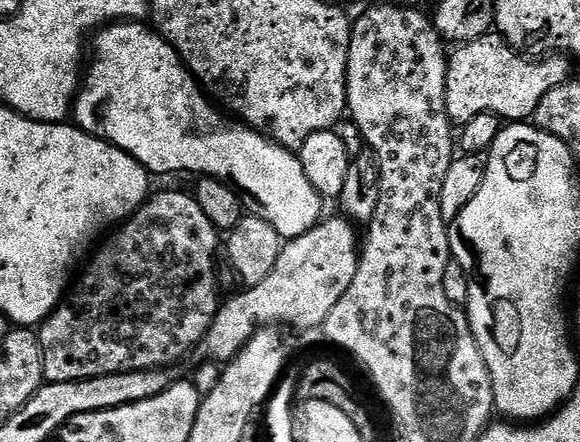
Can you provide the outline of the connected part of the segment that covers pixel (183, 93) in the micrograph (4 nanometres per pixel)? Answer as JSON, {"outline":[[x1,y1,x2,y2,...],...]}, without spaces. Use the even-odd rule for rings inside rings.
{"outline":[[126,19,110,23,96,34,93,62,89,65,89,74,86,77,84,74,73,106,72,116,77,128,108,141,124,153,130,153,150,174,181,173,186,169,189,173,228,181,241,194,241,204,246,210,252,216,267,219,267,223,271,223,283,239,302,237,314,229,323,217,323,198,317,194,315,187,311,187,311,179,307,179,307,171,303,171,300,156,294,150,284,149,268,137,256,133,248,125,230,120,206,96,193,74,181,62,181,56,165,42,164,37,148,24,141,24,145,23]]}

